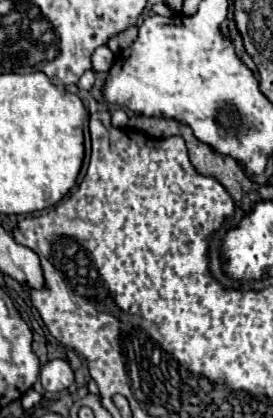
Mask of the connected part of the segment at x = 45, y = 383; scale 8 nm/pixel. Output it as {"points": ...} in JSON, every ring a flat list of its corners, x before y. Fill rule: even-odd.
{"points":[[54,359,48,361,42,371,40,371,40,383,44,387,44,391,62,391,68,389,74,381,74,371,70,369,70,365,64,359]]}

